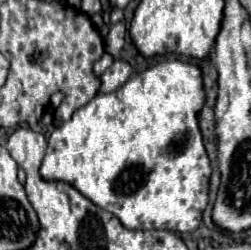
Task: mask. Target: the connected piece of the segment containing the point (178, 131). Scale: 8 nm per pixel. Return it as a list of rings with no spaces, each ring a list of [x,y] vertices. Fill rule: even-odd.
[[[172,59],[172,61],[160,61],[136,75],[132,75],[122,87],[118,87],[112,93],[98,93],[90,103],[86,103],[84,107],[80,107],[70,121],[58,125],[54,129],[54,133],[48,139],[48,151],[46,157],[42,161],[40,173],[44,175],[44,179],[60,179],[60,181],[68,181],[72,183],[84,197],[88,197],[92,203],[96,203],[98,207],[114,213],[122,225],[126,225],[128,229],[166,229],[166,231],[174,231],[174,233],[186,233],[186,231],[196,231],[200,221],[202,221],[202,213],[208,205],[208,181],[210,181],[210,173],[212,173],[212,163],[206,155],[204,143],[202,143],[202,133],[198,127],[198,113],[206,103],[206,93],[204,93],[204,81],[202,81],[202,69],[194,63],[188,61],[180,61],[180,59]]]

